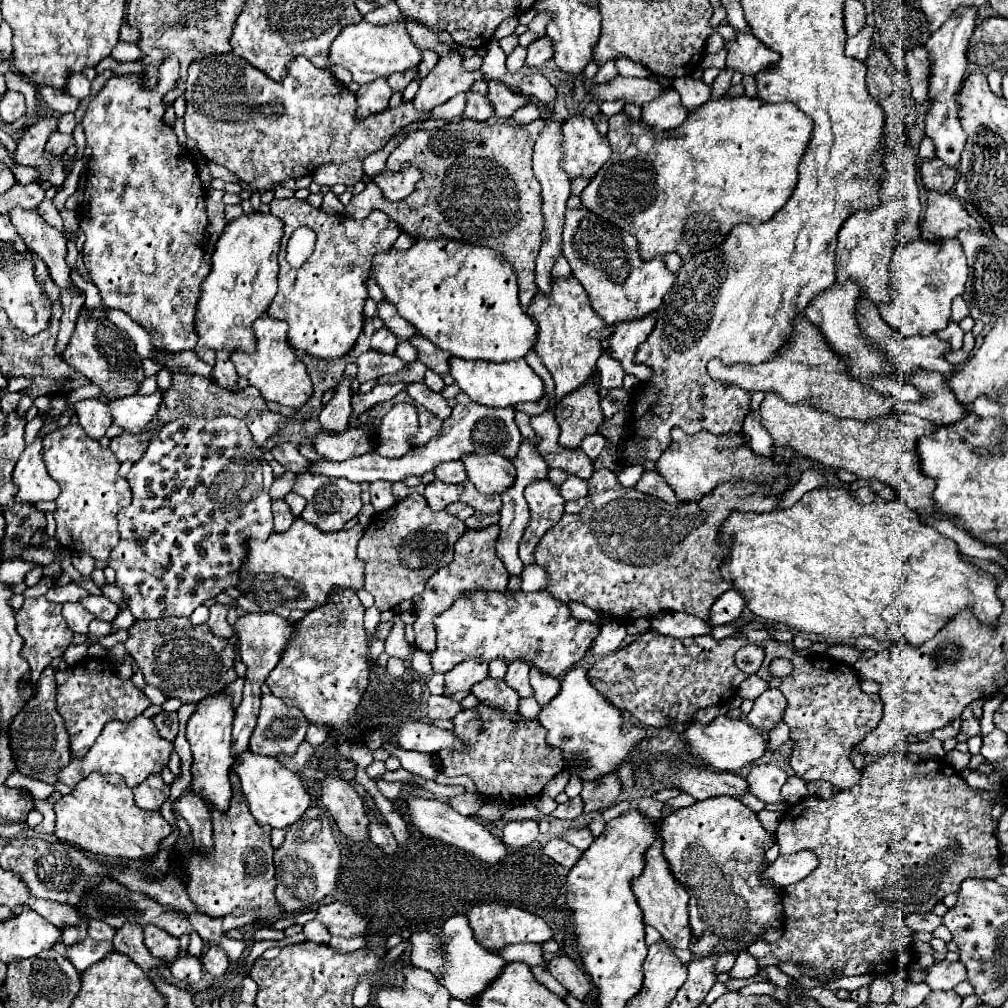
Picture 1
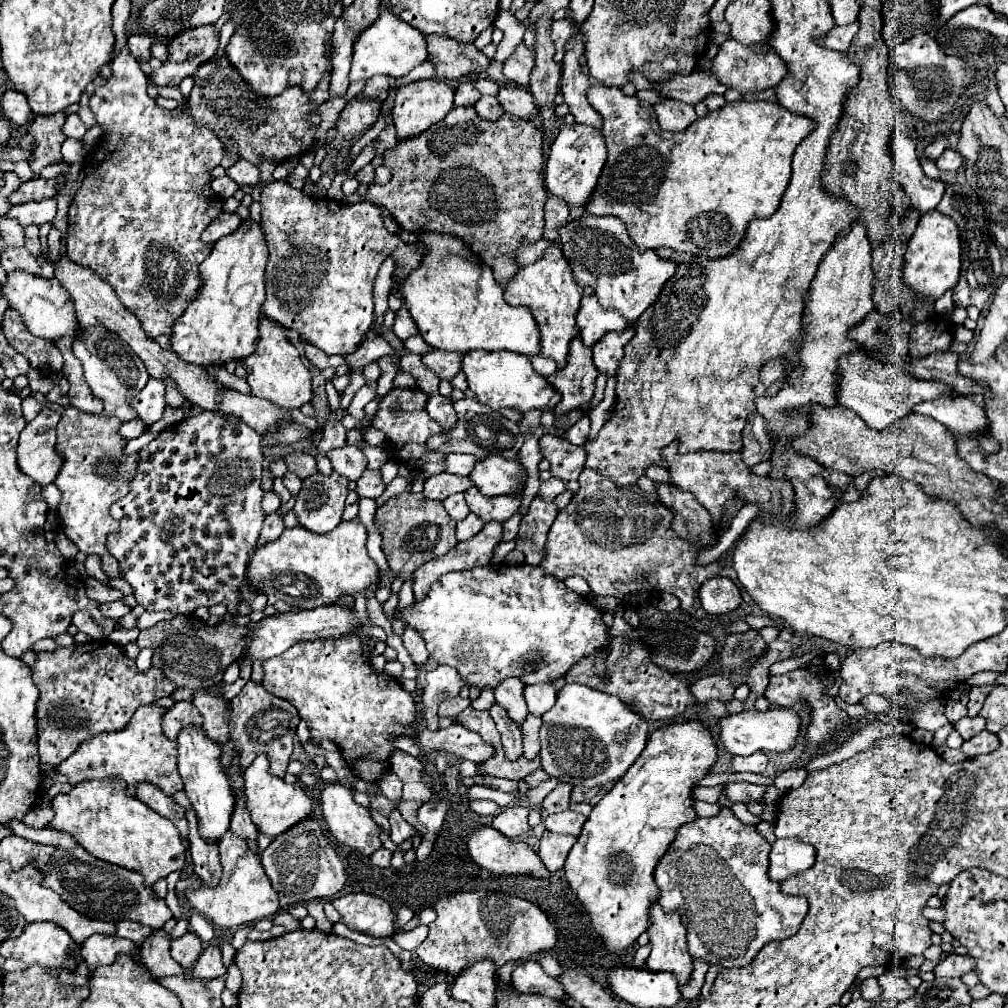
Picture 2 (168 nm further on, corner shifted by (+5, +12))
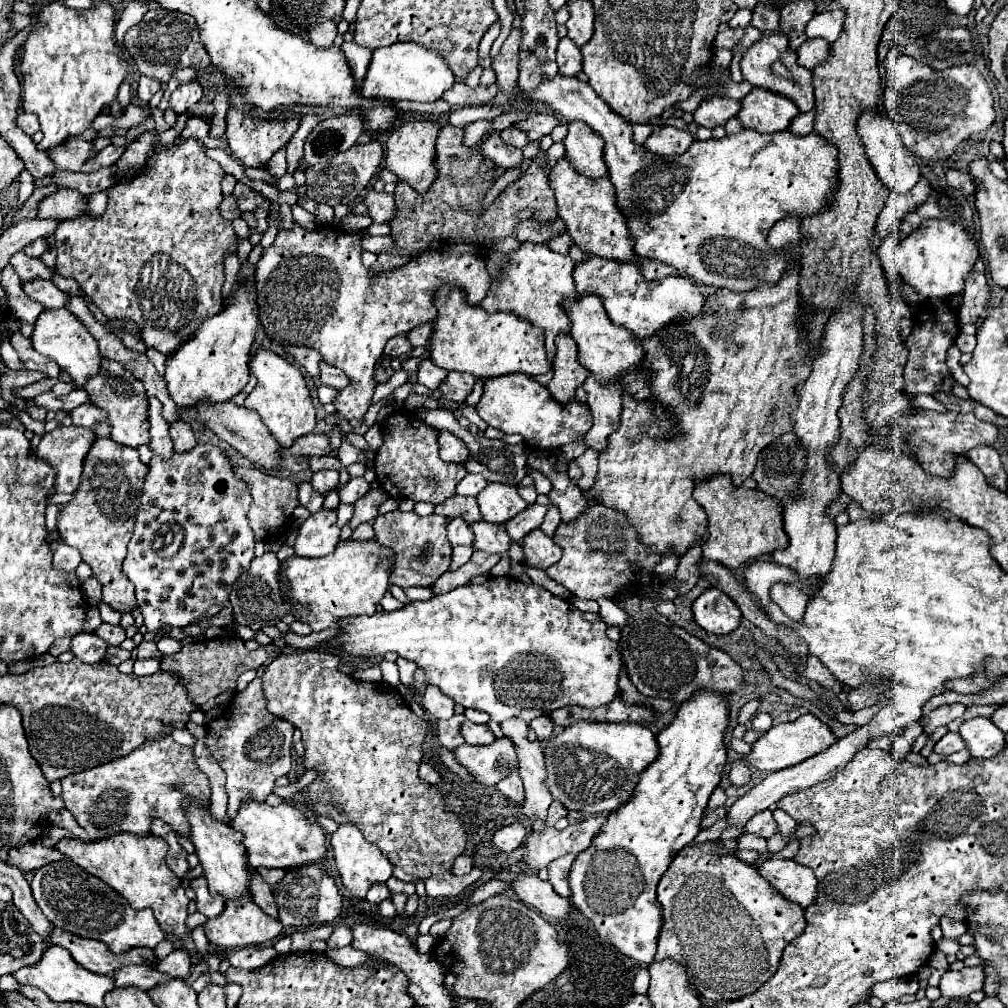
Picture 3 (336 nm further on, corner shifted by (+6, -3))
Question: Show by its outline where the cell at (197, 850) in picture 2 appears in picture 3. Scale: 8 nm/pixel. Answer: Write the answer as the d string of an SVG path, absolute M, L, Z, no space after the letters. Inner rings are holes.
M204 876L192 880L190 888L196 892L198 912L202 912L206 918L216 918L216 916L222 914L222 910L224 910L222 896L210 896L210 890L208 890L208 884L206 884Z

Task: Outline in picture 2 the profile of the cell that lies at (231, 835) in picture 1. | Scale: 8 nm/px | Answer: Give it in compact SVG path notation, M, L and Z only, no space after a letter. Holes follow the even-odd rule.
M231 829L223 837L219 837L219 853L223 865L223 877L219 885L211 887L201 881L197 889L187 887L185 899L189 901L189 905L219 927L239 927L273 917L279 911L279 899L275 889L271 887L271 881L267 879L259 853L253 853L247 841L237 837Z

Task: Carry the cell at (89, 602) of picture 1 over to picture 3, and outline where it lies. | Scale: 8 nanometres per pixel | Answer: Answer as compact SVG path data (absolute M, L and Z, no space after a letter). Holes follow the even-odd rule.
M102 622L100 628L96 630L96 636L102 638L102 640L104 640L106 644L110 644L110 646L120 646L122 640L126 638L122 626L110 626L110 624L104 624L104 622Z

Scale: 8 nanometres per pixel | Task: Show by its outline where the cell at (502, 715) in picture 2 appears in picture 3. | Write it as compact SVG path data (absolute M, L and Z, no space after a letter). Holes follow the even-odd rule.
M518 772L510 774L508 780L502 780L502 782L496 786L496 790L498 790L502 796L506 796L508 800L512 800L516 806L522 806L522 802L524 802L524 786L522 786L522 778L518 776Z

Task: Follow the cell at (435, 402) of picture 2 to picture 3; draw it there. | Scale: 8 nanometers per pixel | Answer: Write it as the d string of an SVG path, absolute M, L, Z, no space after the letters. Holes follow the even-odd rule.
M440 432L438 436L438 444L440 444L440 458L444 462L454 462L454 464L464 464L470 454L468 448L462 440L458 440L454 434L450 432Z

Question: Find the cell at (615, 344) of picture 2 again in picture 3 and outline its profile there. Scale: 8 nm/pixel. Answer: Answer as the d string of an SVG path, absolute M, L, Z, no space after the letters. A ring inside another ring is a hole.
M592 376L586 378L584 388L588 392L588 406L594 418L594 424L590 432L584 436L586 448L594 452L604 452L608 444L608 436L618 430L620 424L620 412L622 412L622 400L620 400L620 388L618 384L598 384Z

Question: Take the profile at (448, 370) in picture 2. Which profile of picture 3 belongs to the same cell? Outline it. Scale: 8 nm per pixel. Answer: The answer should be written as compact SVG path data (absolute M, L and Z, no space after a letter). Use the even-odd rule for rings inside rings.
M448 372L446 380L440 386L440 392L446 400L458 402L462 404L466 400L466 396L472 392L476 378L474 376L466 376L464 372Z

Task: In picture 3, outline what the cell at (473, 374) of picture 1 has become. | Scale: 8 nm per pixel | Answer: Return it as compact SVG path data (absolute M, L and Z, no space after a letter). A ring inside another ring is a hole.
M510 374L486 380L484 394L476 410L488 426L498 428L504 434L520 434L526 446L532 450L556 450L570 442L582 442L592 424L590 410L584 402L572 398L570 404L560 404L542 384L526 374Z

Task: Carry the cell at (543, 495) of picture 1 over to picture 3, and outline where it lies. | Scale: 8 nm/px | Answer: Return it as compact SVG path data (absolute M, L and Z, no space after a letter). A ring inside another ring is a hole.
M542 530L530 532L530 536L526 536L522 540L522 548L524 548L528 564L532 568L540 568L540 570L546 570L554 562L558 562L562 556L562 548L550 536L546 536Z

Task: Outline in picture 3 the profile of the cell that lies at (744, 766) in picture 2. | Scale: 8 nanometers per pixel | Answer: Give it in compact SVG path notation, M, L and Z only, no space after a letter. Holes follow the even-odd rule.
M734 760L730 766L730 782L734 786L744 786L750 782L750 768L746 766L744 760Z

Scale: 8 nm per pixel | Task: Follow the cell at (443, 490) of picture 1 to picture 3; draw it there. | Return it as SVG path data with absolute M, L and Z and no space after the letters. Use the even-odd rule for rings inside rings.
M452 496L444 504L436 506L436 514L442 514L446 518L464 518L468 524L482 520L482 514L478 510L478 502L472 496Z

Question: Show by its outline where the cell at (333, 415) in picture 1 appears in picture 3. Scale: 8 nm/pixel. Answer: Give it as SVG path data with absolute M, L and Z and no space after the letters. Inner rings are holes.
M322 470L316 472L312 478L312 486L318 494L326 494L328 490L334 490L338 486L338 472L336 470Z

